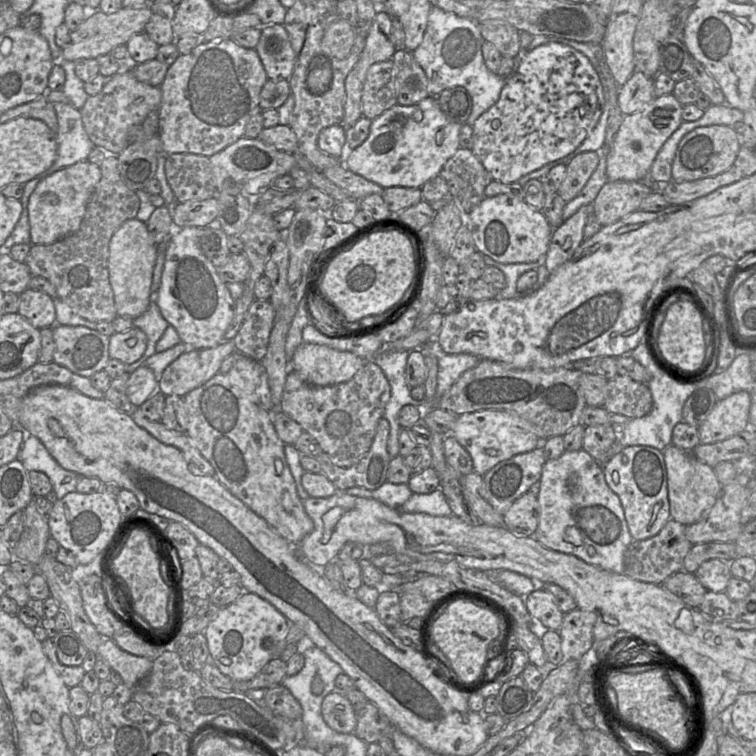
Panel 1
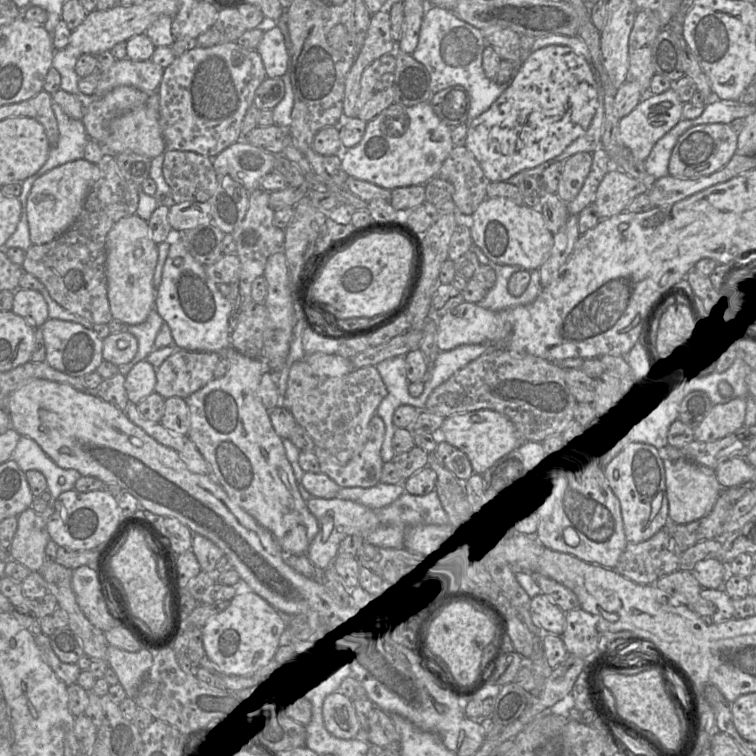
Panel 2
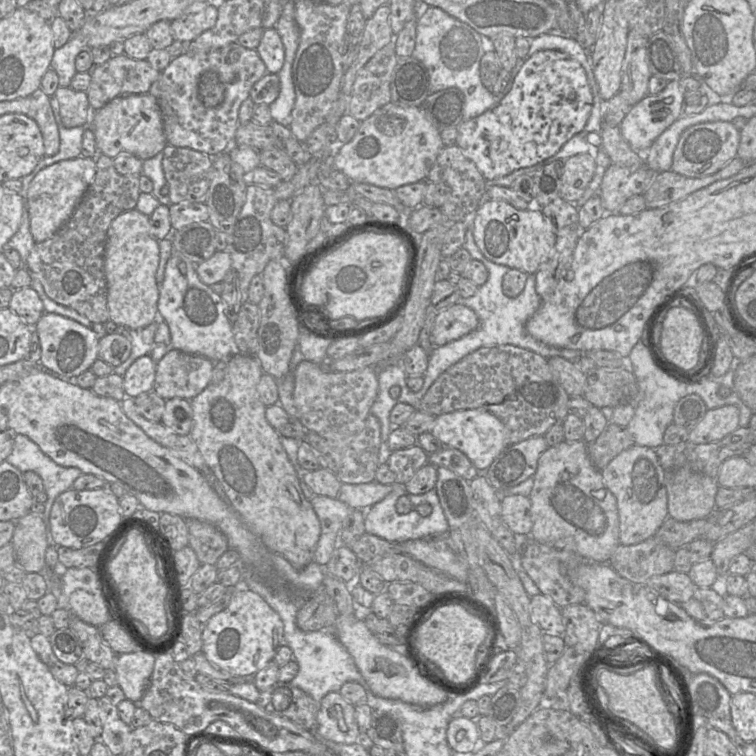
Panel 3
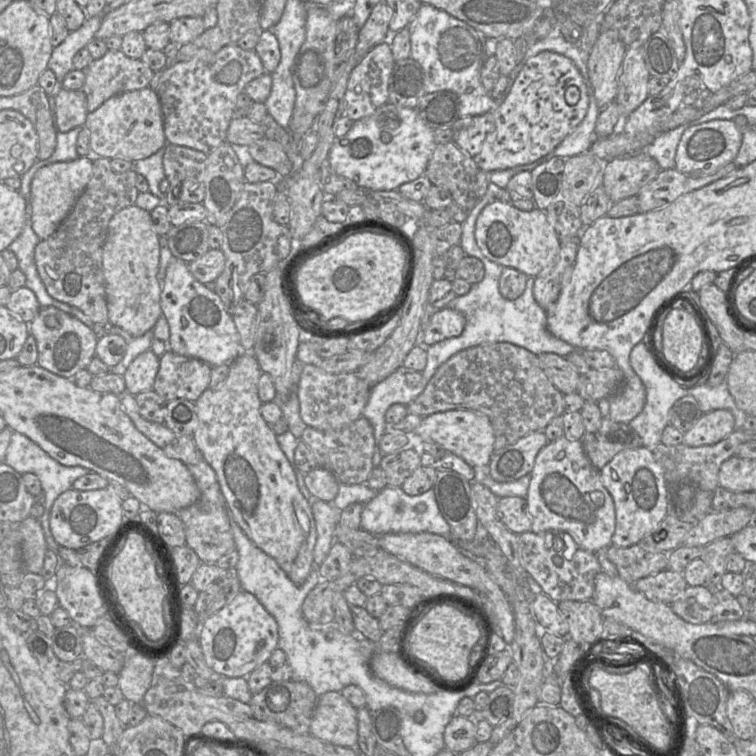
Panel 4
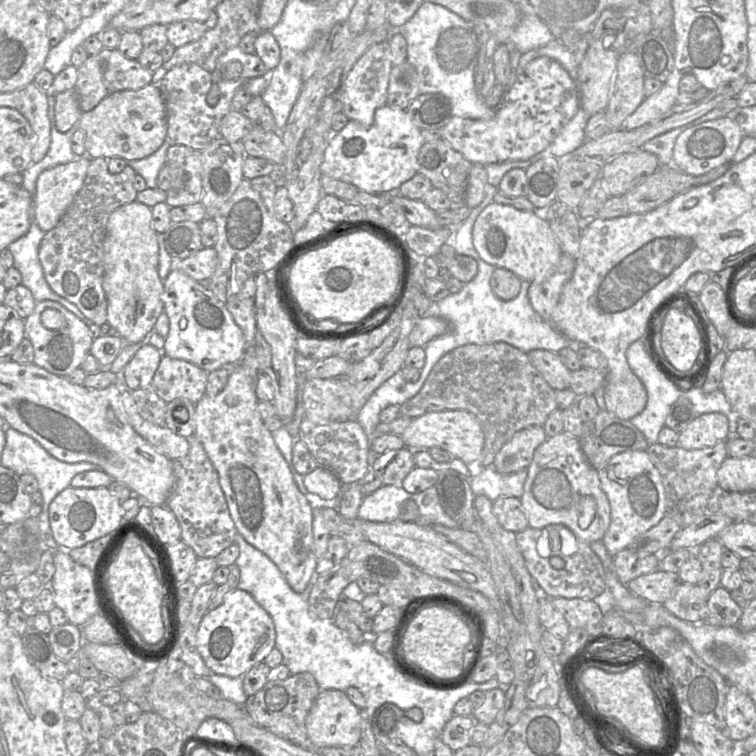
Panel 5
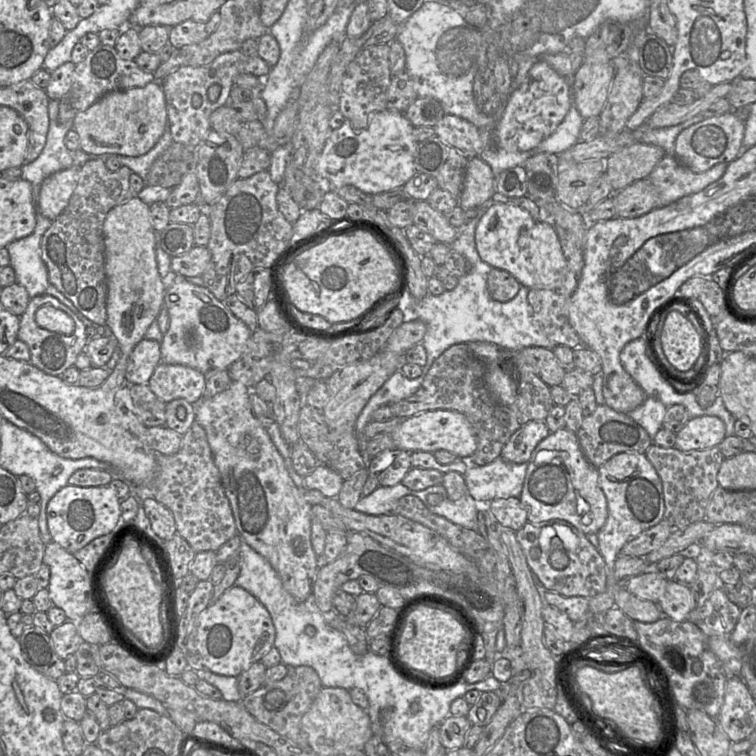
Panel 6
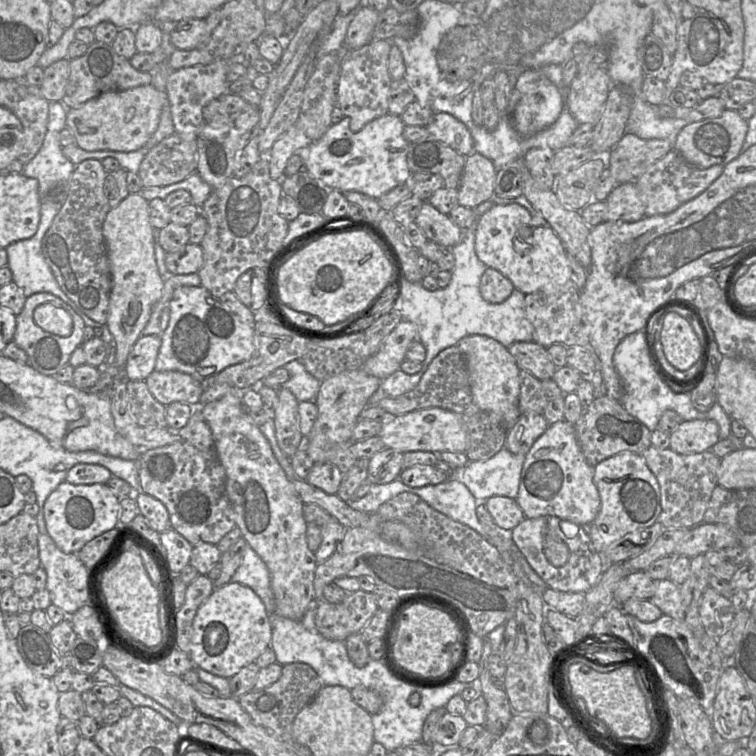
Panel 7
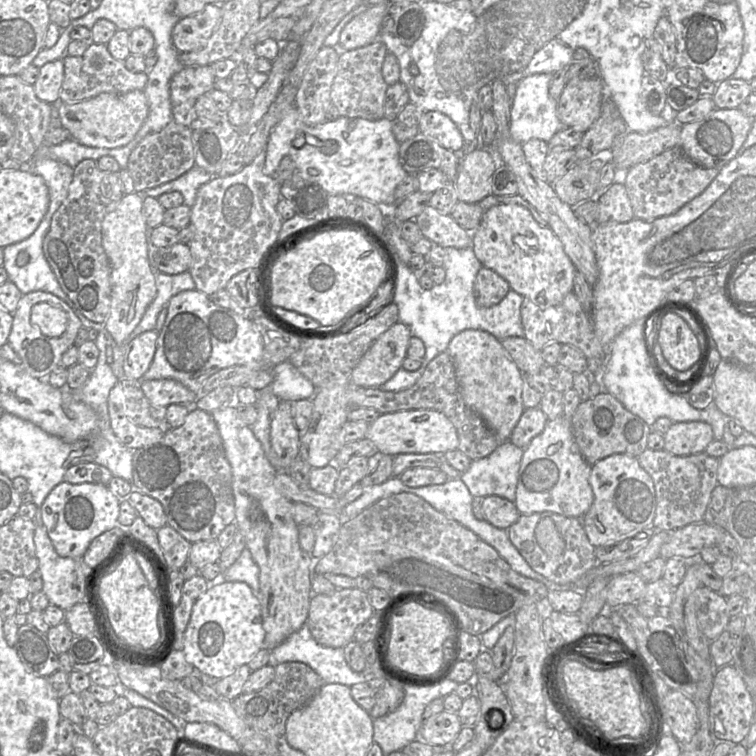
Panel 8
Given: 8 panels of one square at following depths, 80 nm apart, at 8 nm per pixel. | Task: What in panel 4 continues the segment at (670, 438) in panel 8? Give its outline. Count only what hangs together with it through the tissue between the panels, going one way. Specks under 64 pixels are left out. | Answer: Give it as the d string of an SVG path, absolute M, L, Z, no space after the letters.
M727 409L704 413L683 435L682 444L689 447L713 445L734 431L734 416Z

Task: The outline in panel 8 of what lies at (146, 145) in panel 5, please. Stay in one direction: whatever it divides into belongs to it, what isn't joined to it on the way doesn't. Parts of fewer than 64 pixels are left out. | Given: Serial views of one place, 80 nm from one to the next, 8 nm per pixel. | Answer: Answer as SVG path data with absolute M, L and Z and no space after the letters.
M143 90L125 94L102 93L78 103L57 103L61 125L82 145L114 149L127 145L148 117L149 107Z

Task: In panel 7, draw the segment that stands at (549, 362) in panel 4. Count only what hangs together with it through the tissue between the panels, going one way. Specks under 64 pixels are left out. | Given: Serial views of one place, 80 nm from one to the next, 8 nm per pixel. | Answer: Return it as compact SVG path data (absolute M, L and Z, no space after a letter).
M516 342L508 351L521 370L526 370L539 380L552 379L557 367L552 362L547 348L536 342Z

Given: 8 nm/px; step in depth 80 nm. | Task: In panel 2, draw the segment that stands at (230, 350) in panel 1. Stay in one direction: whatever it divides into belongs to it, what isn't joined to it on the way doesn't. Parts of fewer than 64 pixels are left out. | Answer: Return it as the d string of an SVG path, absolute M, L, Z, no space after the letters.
M184 349L176 351L157 369L154 391L164 399L179 397L185 400L214 379L214 370L221 357L222 354L217 352L193 352Z

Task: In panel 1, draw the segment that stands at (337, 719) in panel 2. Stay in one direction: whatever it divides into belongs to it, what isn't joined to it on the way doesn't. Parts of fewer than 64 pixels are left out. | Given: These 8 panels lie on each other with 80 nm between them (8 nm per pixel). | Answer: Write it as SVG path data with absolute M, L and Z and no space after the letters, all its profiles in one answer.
M342 692L329 693L322 702L321 713L331 729L343 734L354 733L356 712Z

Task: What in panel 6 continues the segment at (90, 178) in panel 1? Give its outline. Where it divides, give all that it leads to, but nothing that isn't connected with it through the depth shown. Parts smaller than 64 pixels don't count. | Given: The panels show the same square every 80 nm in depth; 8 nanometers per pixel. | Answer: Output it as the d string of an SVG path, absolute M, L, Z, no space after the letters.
M81 165L58 171L43 181L39 195L39 210L43 216L55 220L67 207L77 186Z

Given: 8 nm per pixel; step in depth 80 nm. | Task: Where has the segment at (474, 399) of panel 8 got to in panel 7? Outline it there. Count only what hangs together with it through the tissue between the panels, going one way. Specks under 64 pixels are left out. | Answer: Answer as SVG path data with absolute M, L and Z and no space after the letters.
M483 335L462 338L457 346L464 353L473 402L504 430L510 430L520 417L520 371L516 360L498 341Z

